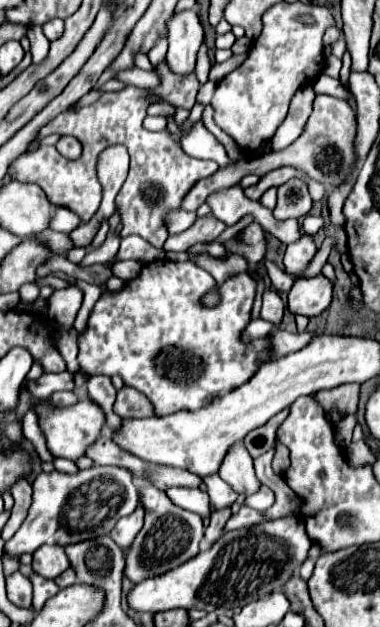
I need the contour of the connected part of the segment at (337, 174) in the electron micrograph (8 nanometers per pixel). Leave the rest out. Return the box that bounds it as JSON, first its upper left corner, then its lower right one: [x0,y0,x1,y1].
[181,94,357,212]

